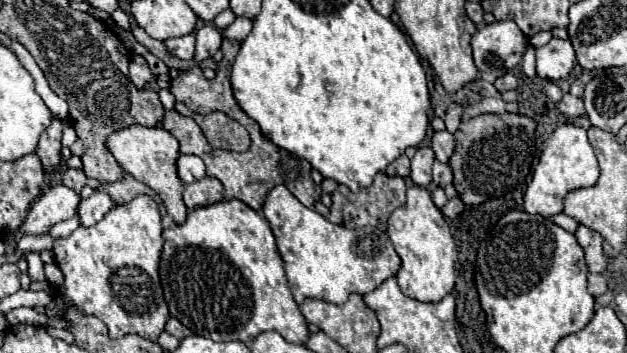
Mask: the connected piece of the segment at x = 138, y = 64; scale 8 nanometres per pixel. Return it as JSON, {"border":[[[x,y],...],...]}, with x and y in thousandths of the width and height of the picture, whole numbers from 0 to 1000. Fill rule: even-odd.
{"border":[[[211,159],[207,170],[207,227],[220,255],[230,255],[239,227],[246,227],[246,210],[236,193],[236,176],[226,159]]]}

